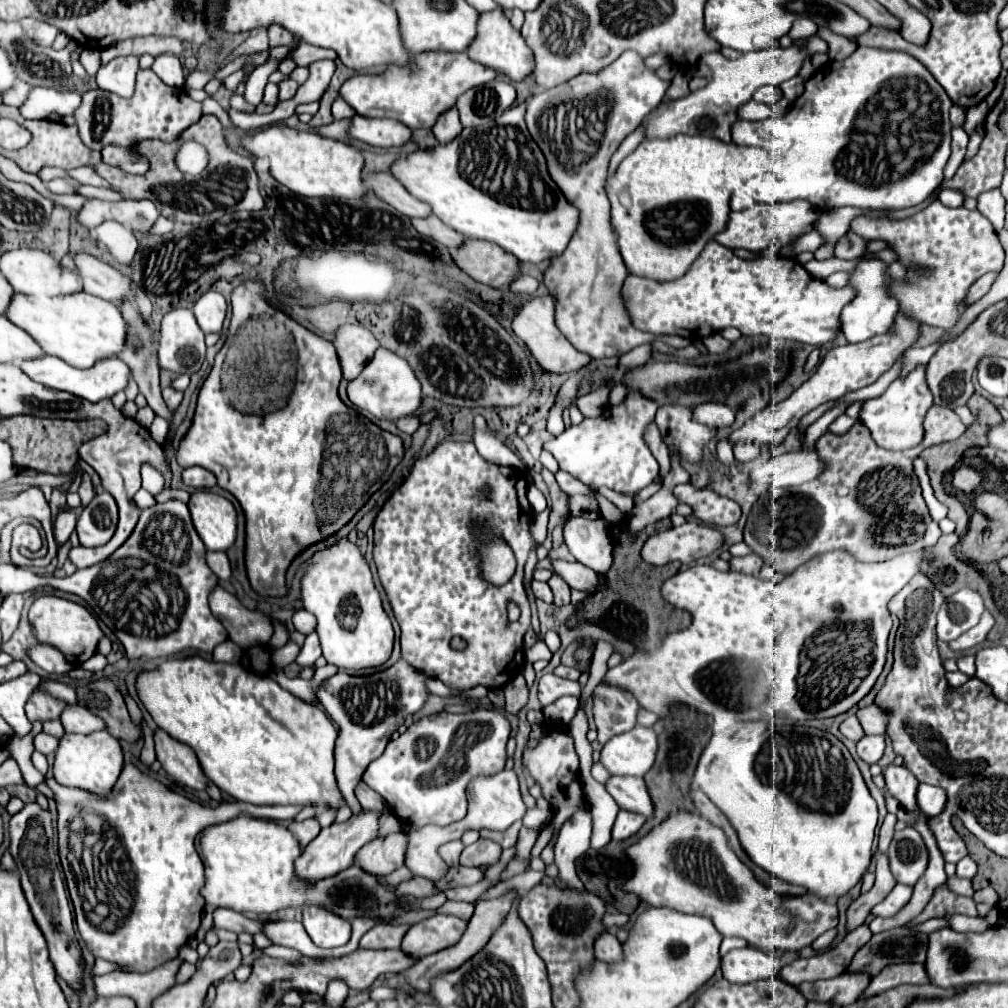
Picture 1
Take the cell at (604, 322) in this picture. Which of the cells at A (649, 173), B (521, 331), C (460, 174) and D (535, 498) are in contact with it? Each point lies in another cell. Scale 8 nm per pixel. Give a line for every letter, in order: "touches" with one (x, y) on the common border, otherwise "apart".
A: touches (613, 228)
B: touches (564, 334)
C: touches (559, 189)
D: apart

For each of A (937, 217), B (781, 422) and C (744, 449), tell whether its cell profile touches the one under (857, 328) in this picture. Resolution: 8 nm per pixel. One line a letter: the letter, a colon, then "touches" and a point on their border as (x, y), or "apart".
A: touches (892, 296)
B: touches (877, 334)
C: apart

